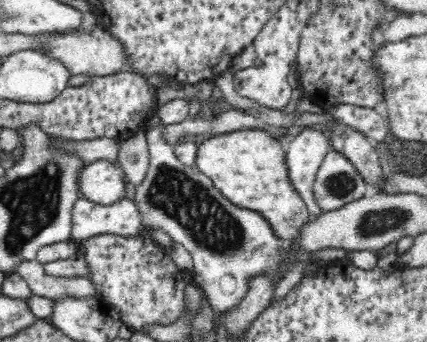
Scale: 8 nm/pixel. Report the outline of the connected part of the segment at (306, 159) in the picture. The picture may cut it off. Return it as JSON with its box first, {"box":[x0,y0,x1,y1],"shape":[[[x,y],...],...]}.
{"box":[285,128,334,219],"shape":[[[307,128],[291,134],[285,139],[285,144],[292,185],[307,204],[310,219],[321,217],[324,212],[316,202],[314,184],[324,158],[334,151],[332,138],[321,130]]]}

